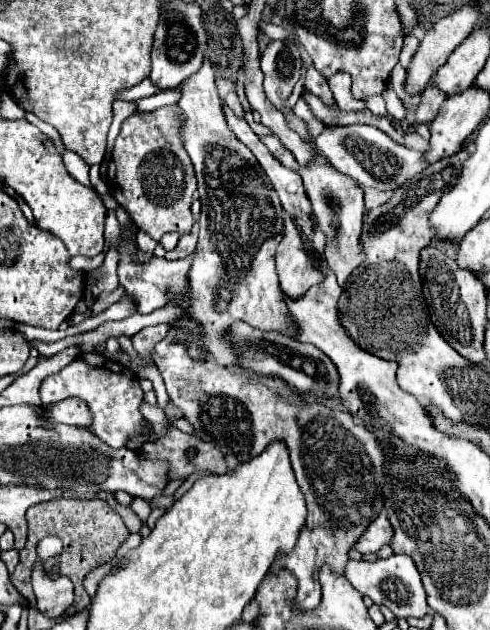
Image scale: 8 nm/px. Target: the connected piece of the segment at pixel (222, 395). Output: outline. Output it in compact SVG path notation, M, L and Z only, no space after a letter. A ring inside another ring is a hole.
M185 319L185 333L175 333L175 331L169 333L161 343L157 343L157 349L153 351L153 363L157 365L165 381L169 399L185 413L185 419L193 425L195 435L199 439L213 441L221 451L225 451L225 455L237 455L241 463L257 457L259 451L265 451L273 441L283 441L287 445L293 473L307 501L307 521L305 527L299 531L295 549L283 555L281 559L277 559L271 569L287 567L299 581L297 587L299 607L303 611L315 609L321 603L319 567L327 563L333 571L343 575L343 567L349 561L347 553L351 551L355 539L369 527L373 519L377 519L377 515L383 509L381 447L375 435L369 433L369 429L365 429L361 423L355 423L355 417L349 411L329 409L319 403L305 405L301 403L301 397L293 395L289 385L283 383L281 379L265 377L265 375L241 375L229 369L211 369L207 365L195 363L185 351L187 331L191 331L191 321Z

